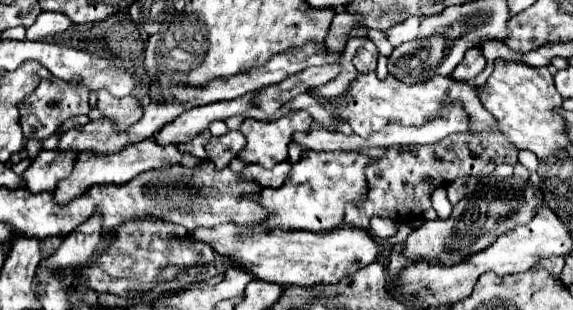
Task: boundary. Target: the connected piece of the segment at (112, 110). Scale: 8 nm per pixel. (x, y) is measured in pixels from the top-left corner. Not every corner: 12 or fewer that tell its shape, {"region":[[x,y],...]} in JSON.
{"region":[[98,91],[96,105],[118,133],[142,117],[134,97]]}

